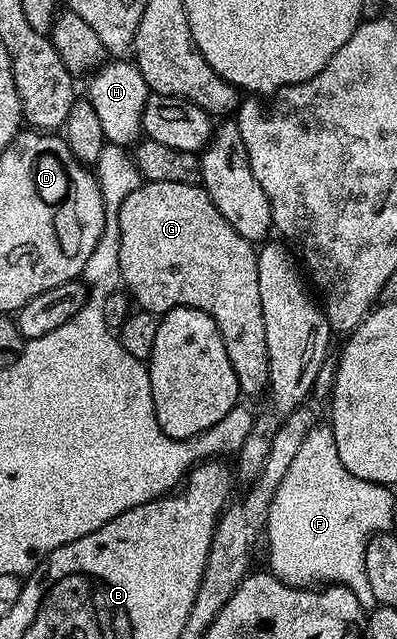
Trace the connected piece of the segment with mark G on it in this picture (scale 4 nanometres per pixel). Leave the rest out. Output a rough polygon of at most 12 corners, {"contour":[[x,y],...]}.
{"contour":[[203,185],[118,212],[141,311],[214,320],[241,395],[268,389],[258,250]]}

